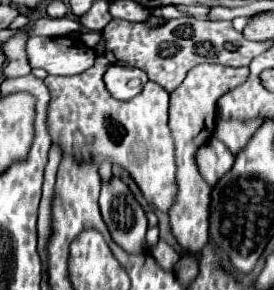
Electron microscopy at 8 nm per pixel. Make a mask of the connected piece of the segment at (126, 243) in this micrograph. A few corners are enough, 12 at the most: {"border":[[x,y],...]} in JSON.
{"border":[[120,176],[98,204],[112,240],[146,252],[146,214]]}

